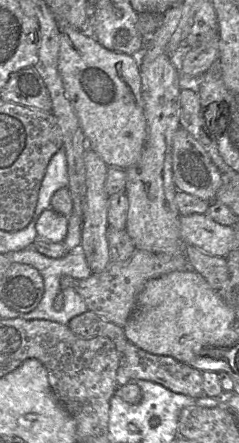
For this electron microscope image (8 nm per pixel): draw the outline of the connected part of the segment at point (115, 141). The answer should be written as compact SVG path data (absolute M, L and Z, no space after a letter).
M72 27L59 28L58 70L69 99L86 138L88 148L95 151L108 167L127 169L137 163L146 140L146 116L141 95L139 59L133 55L110 51L89 33Z

